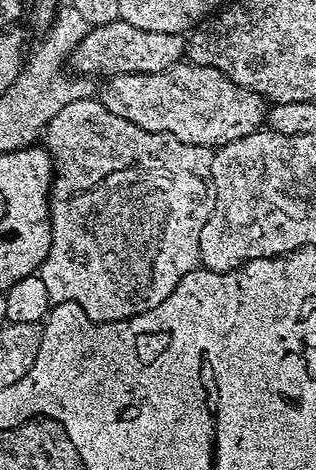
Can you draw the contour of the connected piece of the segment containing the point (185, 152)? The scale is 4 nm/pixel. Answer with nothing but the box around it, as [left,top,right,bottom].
[37,98,213,322]

